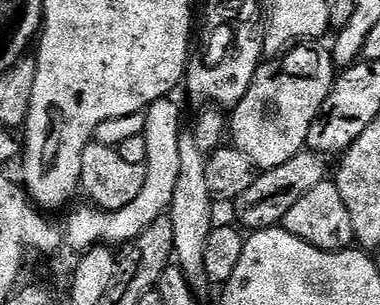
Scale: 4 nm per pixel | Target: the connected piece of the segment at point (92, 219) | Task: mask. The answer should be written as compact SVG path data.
M173 99L157 100L146 109L145 137L148 142L148 158L146 159L146 178L144 190L136 194L133 202L128 202L124 210L103 212L93 206L78 208L66 220L66 240L77 250L85 250L98 246L129 245L137 236L144 234L156 218L167 215L172 193L176 190L176 178L180 175L180 136L184 131L182 112L173 104Z

